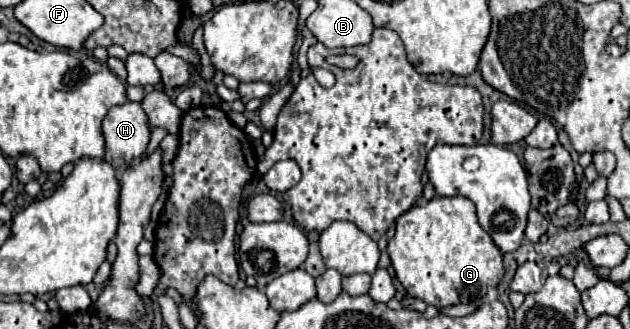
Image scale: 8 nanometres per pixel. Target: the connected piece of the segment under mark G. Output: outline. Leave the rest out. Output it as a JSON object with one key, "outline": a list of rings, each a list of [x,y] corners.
{"outline":[[[433,197],[431,201],[423,201],[423,203],[417,203],[413,209],[409,209],[407,213],[403,213],[397,223],[395,223],[395,235],[393,239],[389,239],[389,245],[387,245],[387,253],[391,257],[391,265],[395,269],[395,275],[397,279],[401,281],[401,285],[405,287],[405,291],[411,295],[411,297],[417,297],[417,299],[423,299],[427,303],[431,303],[431,299],[439,301],[441,307],[451,307],[451,305],[457,305],[457,303],[471,303],[475,299],[481,299],[487,295],[489,289],[497,287],[497,283],[501,281],[503,277],[503,255],[501,251],[495,247],[493,239],[489,237],[489,233],[485,233],[477,221],[477,213],[475,213],[475,205],[467,199],[467,197]]]}

